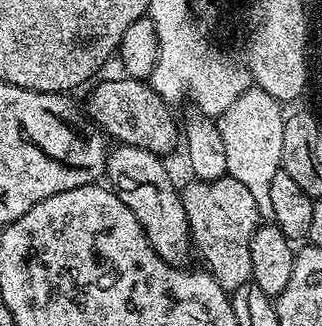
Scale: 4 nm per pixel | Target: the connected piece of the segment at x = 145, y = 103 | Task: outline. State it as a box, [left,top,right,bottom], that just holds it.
[84,76,179,156]

